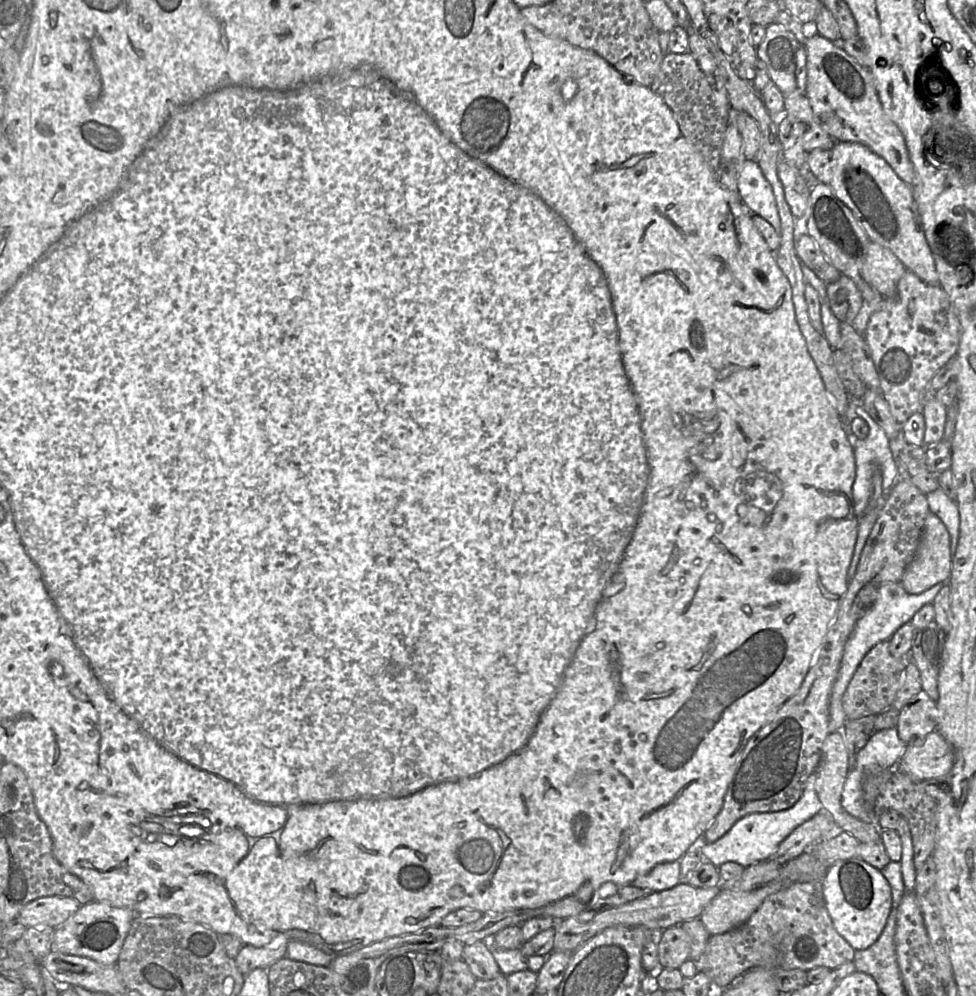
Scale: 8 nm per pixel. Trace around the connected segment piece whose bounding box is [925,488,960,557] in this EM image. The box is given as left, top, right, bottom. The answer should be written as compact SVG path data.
M940 488L925 496L930 512L943 522L949 533L950 554L953 557L959 539L960 515L958 506Z

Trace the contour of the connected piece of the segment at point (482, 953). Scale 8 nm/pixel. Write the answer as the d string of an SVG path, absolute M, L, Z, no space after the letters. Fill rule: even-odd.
M483 941L464 945L462 960L476 979L490 980L502 974L491 951Z

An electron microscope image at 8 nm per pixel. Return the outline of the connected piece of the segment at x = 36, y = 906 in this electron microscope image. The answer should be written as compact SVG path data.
M47 896L27 903L18 919L27 928L35 926L58 927L72 916L81 904L71 897Z

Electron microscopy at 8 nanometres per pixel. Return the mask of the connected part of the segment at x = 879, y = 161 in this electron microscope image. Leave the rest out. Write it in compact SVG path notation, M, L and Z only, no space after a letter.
M837 141L831 149L815 149L807 153L805 161L817 180L830 186L836 197L852 211L872 242L891 250L905 268L923 282L939 285L934 258L925 238L912 188L898 177L882 157L860 143Z

